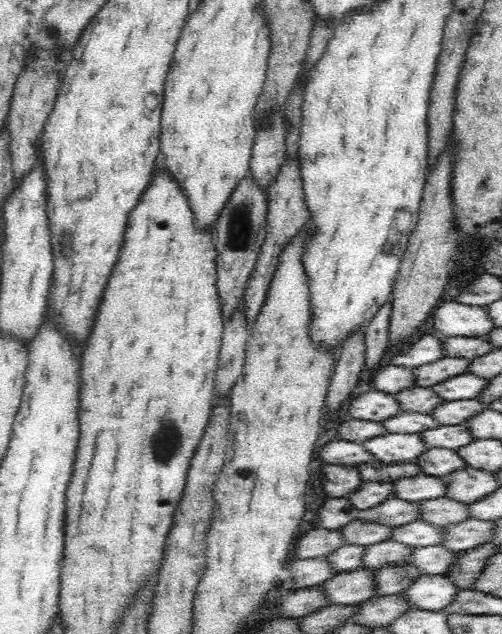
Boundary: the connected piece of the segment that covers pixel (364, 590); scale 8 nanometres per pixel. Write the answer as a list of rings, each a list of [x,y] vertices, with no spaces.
[[[370,569],[342,572],[320,584],[330,604],[354,606],[377,598],[376,577]]]

